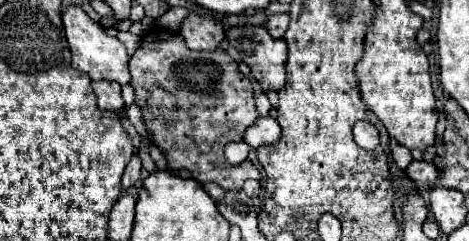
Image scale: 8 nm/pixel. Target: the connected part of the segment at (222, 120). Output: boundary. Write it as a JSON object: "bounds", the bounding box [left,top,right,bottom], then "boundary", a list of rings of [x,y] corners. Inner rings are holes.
{"bounds":[130,29,260,191],"boundary":[[[152,29],[142,35],[142,45],[130,57],[130,75],[136,103],[142,107],[148,133],[152,133],[152,143],[164,153],[172,171],[188,169],[196,181],[214,181],[224,191],[242,191],[246,179],[260,179],[260,171],[250,161],[230,165],[224,157],[226,143],[242,141],[246,127],[258,117],[252,83],[238,71],[238,65],[226,51],[190,51],[180,33],[160,33]]]}

